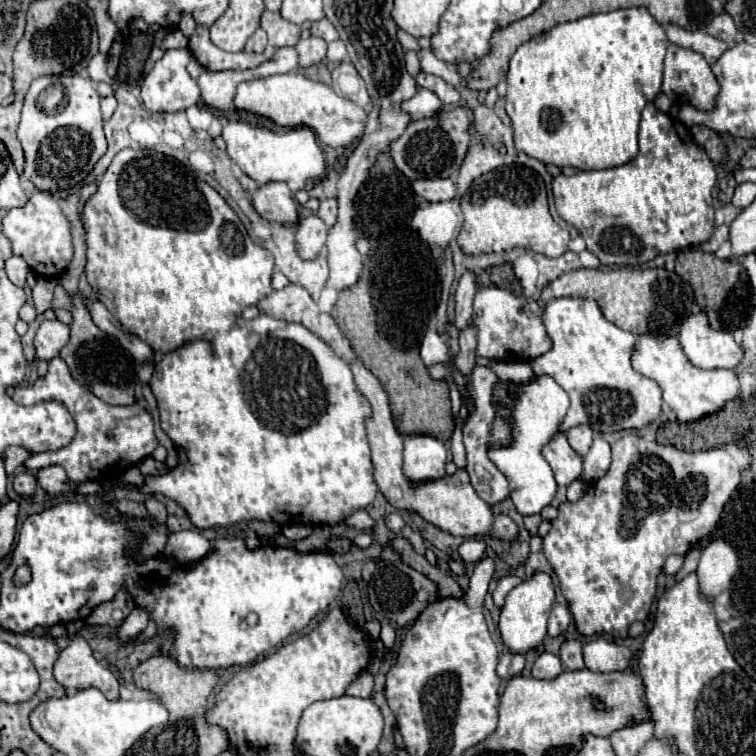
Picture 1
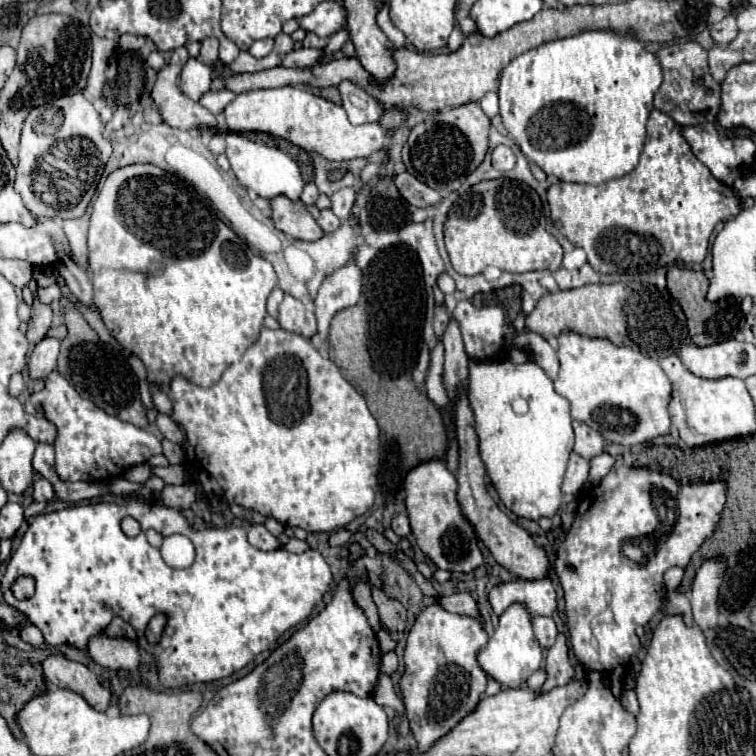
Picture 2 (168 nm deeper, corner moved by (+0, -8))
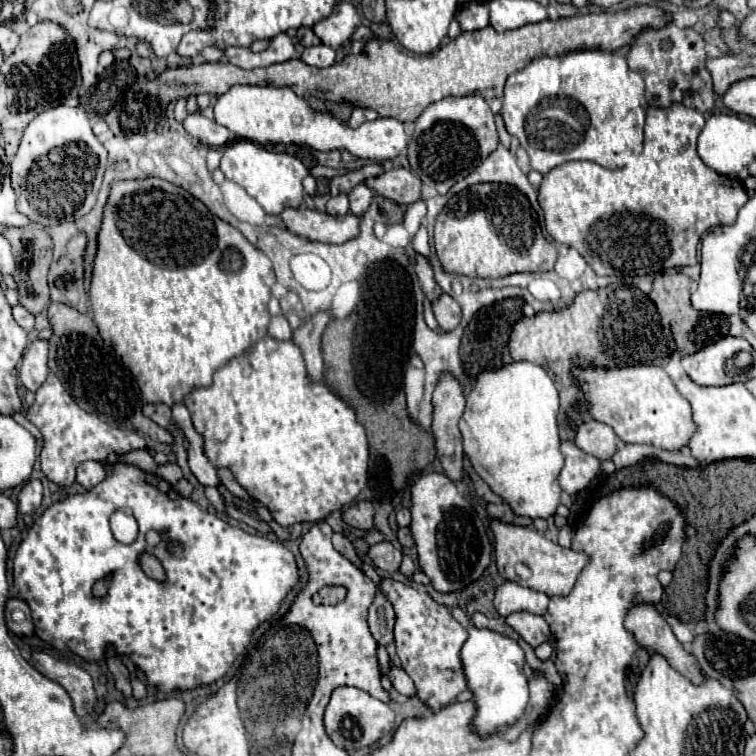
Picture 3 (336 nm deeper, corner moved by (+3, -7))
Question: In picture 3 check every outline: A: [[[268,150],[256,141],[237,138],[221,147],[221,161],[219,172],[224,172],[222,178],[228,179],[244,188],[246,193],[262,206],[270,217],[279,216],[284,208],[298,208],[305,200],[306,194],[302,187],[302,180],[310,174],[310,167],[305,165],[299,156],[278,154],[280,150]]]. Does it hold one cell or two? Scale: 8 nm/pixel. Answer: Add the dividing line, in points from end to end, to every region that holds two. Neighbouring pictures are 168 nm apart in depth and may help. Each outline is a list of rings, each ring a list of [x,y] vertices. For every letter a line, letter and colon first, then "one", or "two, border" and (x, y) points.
A: one

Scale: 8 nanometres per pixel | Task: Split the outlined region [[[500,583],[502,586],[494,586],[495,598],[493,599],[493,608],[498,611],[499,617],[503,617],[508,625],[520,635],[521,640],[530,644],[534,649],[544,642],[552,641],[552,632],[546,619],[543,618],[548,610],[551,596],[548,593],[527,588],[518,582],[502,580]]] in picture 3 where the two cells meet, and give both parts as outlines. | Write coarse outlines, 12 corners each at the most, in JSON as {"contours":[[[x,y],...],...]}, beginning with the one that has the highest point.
{"contours":[[[518,582],[494,586],[499,617],[546,615],[551,596]],[[522,611],[504,619],[534,649],[552,641],[543,616]]]}

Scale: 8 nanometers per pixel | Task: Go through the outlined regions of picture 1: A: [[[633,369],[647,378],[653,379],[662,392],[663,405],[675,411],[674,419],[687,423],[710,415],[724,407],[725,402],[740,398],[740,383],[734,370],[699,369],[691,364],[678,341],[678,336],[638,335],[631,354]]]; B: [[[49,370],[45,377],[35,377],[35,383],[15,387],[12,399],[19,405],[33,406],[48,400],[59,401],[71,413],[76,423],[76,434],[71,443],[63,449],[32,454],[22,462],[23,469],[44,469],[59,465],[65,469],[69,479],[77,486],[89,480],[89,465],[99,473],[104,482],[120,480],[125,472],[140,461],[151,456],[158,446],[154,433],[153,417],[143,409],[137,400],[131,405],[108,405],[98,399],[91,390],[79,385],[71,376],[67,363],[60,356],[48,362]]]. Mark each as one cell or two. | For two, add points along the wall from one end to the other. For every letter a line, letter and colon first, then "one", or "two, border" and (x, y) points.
A: one
B: one

